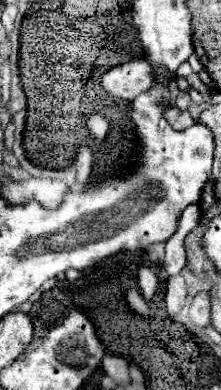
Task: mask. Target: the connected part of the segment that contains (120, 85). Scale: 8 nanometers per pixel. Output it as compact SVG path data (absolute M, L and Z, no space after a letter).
M144 59L126 61L107 71L101 84L112 97L132 101L136 95L146 93L152 87L150 65Z

